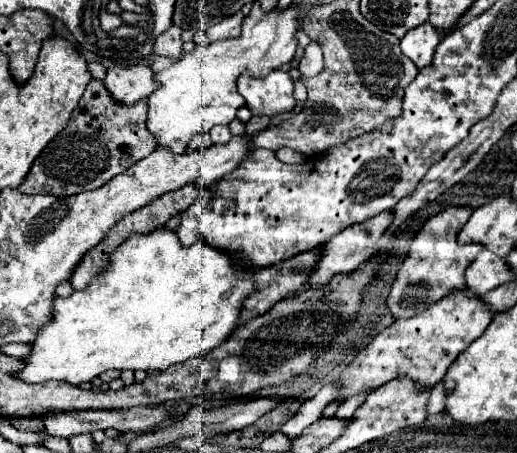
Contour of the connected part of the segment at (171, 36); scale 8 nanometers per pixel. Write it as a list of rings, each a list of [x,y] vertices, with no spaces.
[[[172,26],[162,36],[158,36],[156,44],[154,44],[154,54],[164,56],[164,58],[172,58],[172,60],[182,58],[182,40],[180,40],[180,34],[182,34],[182,30],[178,26]]]

